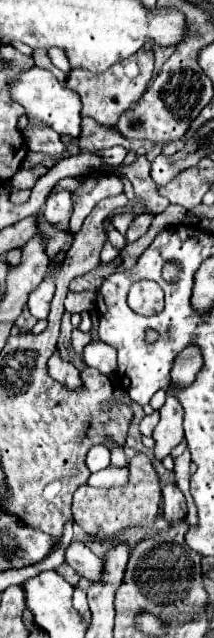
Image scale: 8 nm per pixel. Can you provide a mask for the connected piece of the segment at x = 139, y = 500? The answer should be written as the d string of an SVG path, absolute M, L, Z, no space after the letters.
M145 454L133 456L129 462L129 484L123 490L99 490L87 484L79 486L73 496L73 516L75 522L93 538L115 538L119 532L131 526L151 528L159 518L159 504L161 504L161 484L159 476Z

